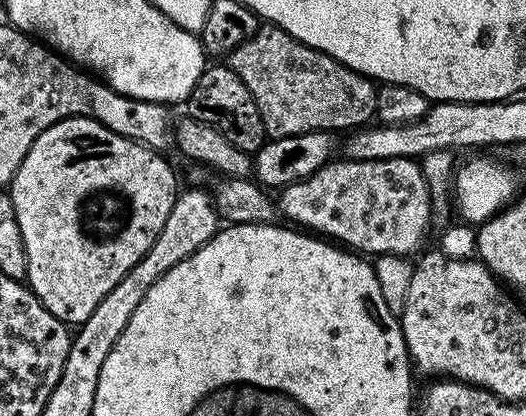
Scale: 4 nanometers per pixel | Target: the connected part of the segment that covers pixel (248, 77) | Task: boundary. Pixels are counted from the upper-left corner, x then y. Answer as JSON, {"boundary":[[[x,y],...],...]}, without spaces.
{"boundary":[[[262,25],[246,45],[234,49],[234,53],[226,56],[226,65],[250,89],[250,97],[258,105],[258,113],[262,117],[264,133],[268,139],[294,137],[302,133],[330,131],[333,133],[351,132],[363,128],[376,119],[377,84],[367,75],[360,75],[354,69],[342,65],[334,57],[322,53],[318,49],[308,47],[302,41],[290,37],[280,27]]]}

